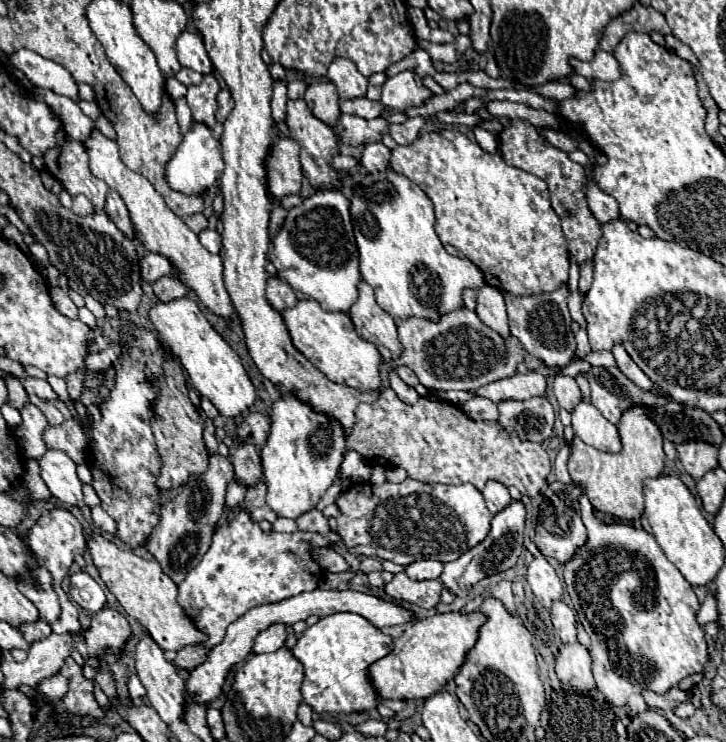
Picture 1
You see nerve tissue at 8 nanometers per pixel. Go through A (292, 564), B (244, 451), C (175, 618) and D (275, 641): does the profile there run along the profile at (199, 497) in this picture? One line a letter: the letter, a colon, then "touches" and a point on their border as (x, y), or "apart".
A: touches (200, 560)
B: touches (233, 467)
C: touches (163, 571)
D: apart

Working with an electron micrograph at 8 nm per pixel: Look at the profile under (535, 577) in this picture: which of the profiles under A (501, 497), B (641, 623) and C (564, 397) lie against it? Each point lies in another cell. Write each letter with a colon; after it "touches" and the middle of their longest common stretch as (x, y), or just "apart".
A: apart
B: touches (564, 588)
C: apart

